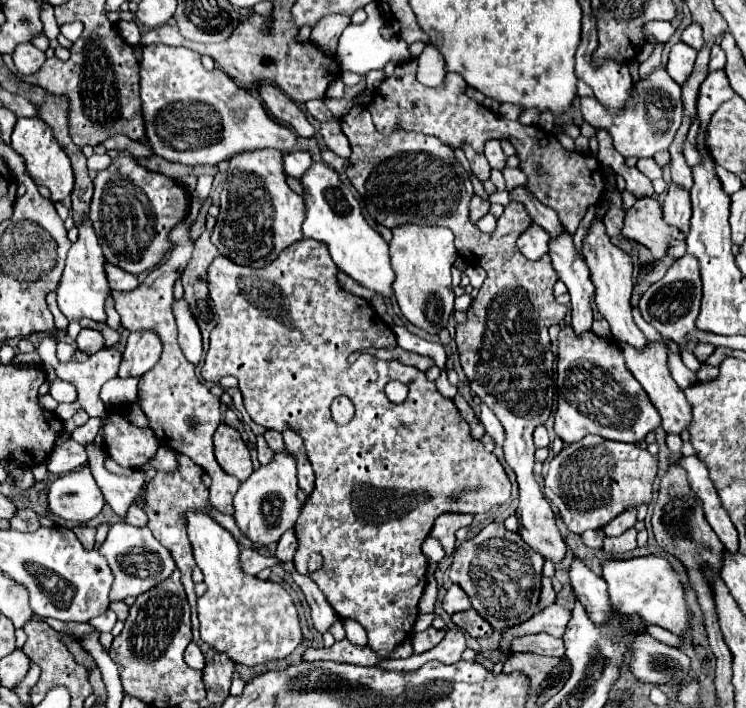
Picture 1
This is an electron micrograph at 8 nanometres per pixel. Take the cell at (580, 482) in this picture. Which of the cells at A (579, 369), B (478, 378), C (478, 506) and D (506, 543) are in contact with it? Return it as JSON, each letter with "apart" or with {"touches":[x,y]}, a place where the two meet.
{"A":{"touches":[602,437]},"B":{"touches":[547,500]},"C":"apart","D":"apart"}

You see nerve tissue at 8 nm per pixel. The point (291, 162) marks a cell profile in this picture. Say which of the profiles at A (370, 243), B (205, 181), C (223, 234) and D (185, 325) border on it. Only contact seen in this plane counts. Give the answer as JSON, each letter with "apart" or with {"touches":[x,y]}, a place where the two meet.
{"A":{"touches":[307,169]},"B":"apart","C":{"touches":[283,166]},"D":"apart"}

